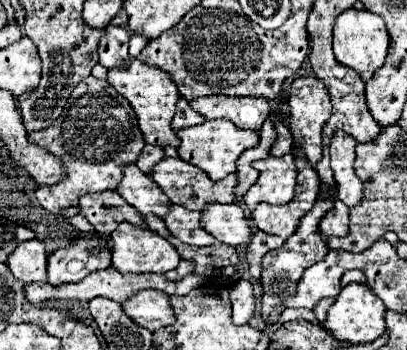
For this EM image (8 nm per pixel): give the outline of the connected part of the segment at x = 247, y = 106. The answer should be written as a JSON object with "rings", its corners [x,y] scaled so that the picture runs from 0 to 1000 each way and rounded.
{"rings":[[[506,274],[467,286],[472,314],[496,326],[506,343],[555,337],[585,366],[609,366],[639,377],[658,320],[673,309],[668,291],[649,280],[565,280],[565,274]]]}

